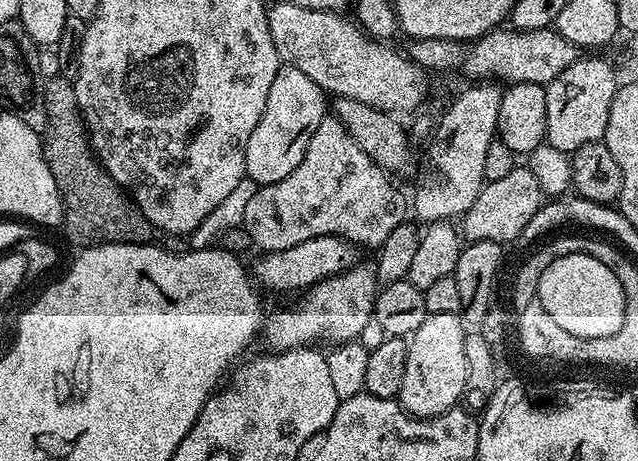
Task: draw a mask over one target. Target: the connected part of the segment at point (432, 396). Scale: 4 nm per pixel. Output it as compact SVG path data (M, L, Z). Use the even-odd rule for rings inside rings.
M460 314L426 315L423 325L408 336L407 369L403 369L403 385L397 399L414 419L434 419L462 402L467 385L467 357L463 353L466 324Z

